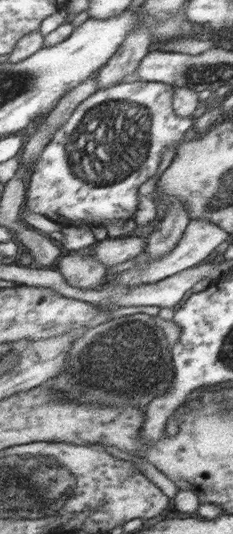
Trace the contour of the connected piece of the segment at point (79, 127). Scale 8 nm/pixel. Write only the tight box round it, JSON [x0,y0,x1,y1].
[26,80,193,226]

